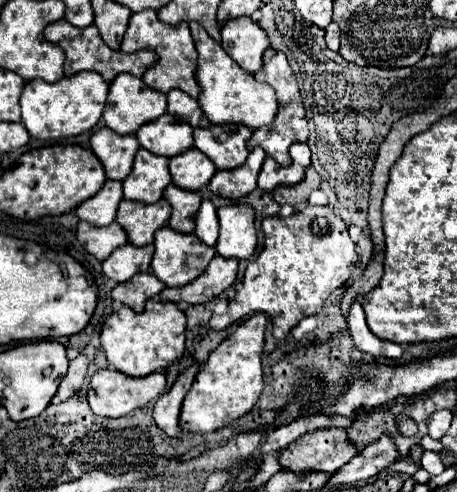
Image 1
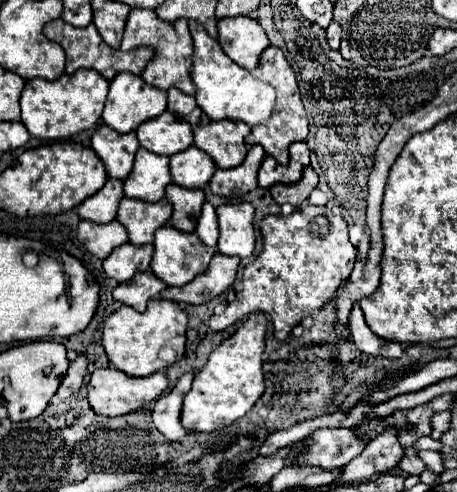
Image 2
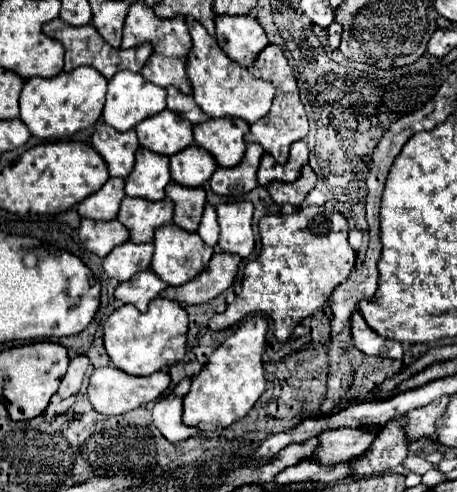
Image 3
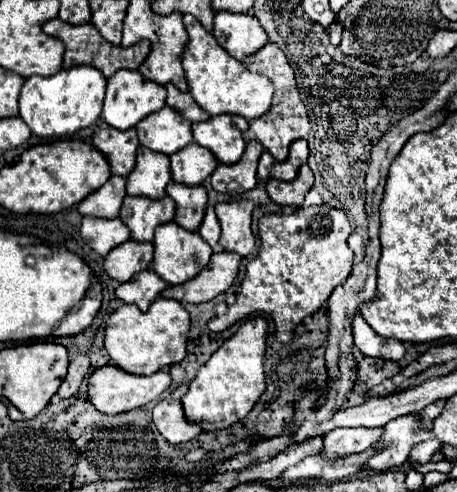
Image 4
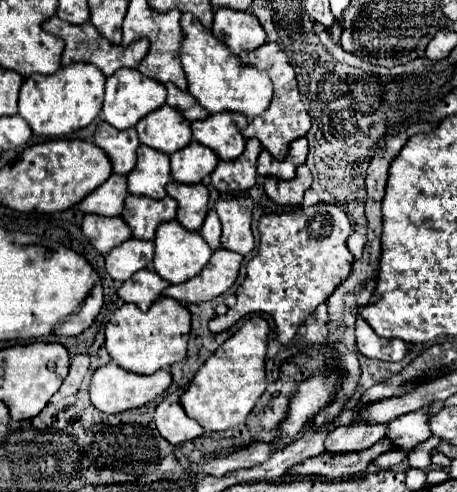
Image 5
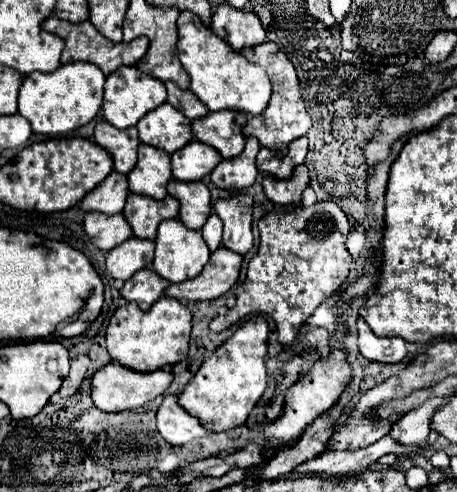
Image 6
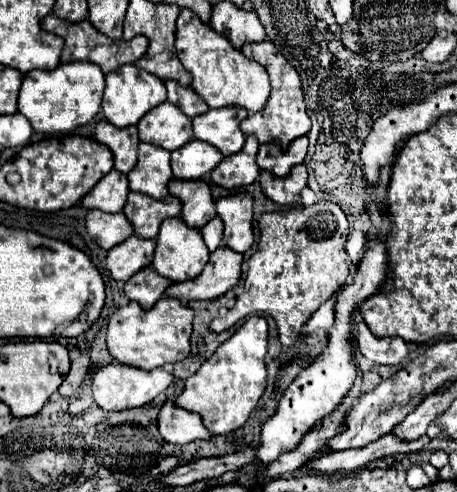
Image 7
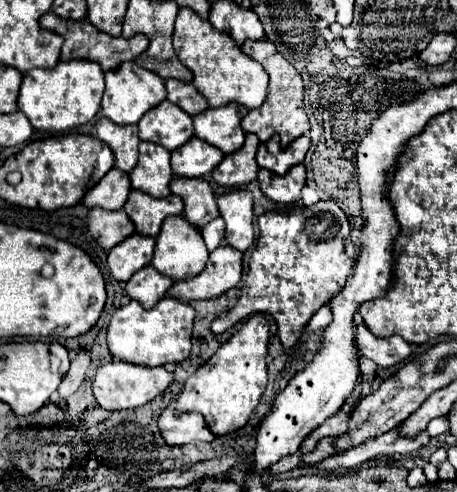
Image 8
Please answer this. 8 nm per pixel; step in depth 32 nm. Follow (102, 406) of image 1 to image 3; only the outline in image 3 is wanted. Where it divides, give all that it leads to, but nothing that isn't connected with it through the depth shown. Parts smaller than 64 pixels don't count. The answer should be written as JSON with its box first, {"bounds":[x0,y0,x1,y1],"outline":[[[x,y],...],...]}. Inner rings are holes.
{"bounds":[88,366,170,416],"outline":[[[106,366],[106,368],[96,368],[90,376],[90,384],[88,384],[88,398],[90,404],[108,416],[118,416],[124,412],[130,412],[134,408],[140,408],[156,398],[160,398],[170,386],[170,376],[168,372],[156,372],[152,376],[128,376],[126,372],[120,372],[118,368]]]}

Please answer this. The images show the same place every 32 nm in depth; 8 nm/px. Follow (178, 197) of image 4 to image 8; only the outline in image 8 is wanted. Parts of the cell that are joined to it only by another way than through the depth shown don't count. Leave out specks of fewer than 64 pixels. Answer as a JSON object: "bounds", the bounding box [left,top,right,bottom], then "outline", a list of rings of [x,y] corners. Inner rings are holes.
{"bounds":[170,176,220,228],"outline":[[[174,176],[170,182],[170,188],[172,188],[172,194],[178,194],[184,198],[184,204],[186,204],[184,216],[194,226],[202,228],[204,224],[220,216],[216,208],[216,196],[204,178],[180,180],[178,176]]]}

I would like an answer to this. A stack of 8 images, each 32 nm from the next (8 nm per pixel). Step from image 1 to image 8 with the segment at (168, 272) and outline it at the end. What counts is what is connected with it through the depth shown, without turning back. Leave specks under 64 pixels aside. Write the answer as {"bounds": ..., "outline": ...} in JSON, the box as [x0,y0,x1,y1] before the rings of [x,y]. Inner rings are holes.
{"bounds":[152,216,208,280],"outline":[[[170,216],[168,220],[164,220],[162,230],[156,236],[152,266],[156,266],[158,272],[164,272],[166,276],[170,276],[174,280],[184,280],[188,276],[200,274],[204,270],[206,262],[208,262],[208,250],[200,236],[200,228],[196,228],[194,224],[188,224],[188,220],[184,220],[184,216]]]}

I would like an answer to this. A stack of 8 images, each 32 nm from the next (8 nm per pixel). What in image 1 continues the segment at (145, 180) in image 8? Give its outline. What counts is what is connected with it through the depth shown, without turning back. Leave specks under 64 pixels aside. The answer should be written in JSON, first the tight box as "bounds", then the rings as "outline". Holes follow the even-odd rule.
{"bounds":[124,148,170,204],"outline":[[[140,148],[132,172],[124,180],[124,198],[152,204],[164,196],[164,188],[168,184],[170,184],[168,158],[156,156]]]}

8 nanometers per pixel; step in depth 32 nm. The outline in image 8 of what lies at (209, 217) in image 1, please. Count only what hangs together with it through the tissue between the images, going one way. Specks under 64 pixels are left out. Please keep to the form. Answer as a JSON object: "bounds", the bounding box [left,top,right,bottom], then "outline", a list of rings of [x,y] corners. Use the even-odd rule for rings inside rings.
{"bounds":[202,218,224,252],"outline":[[[214,218],[210,224],[206,224],[202,228],[202,236],[204,236],[206,248],[210,252],[216,250],[220,244],[224,244],[224,220],[222,218]]]}

